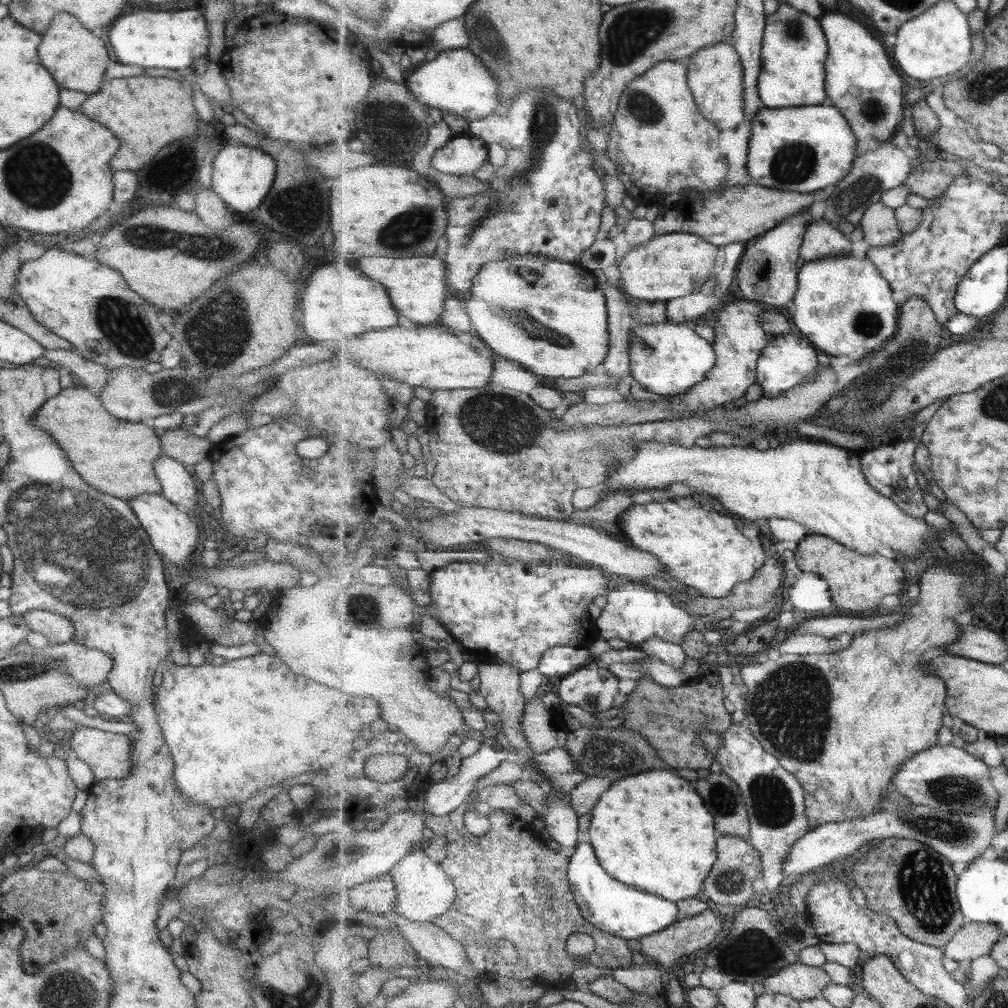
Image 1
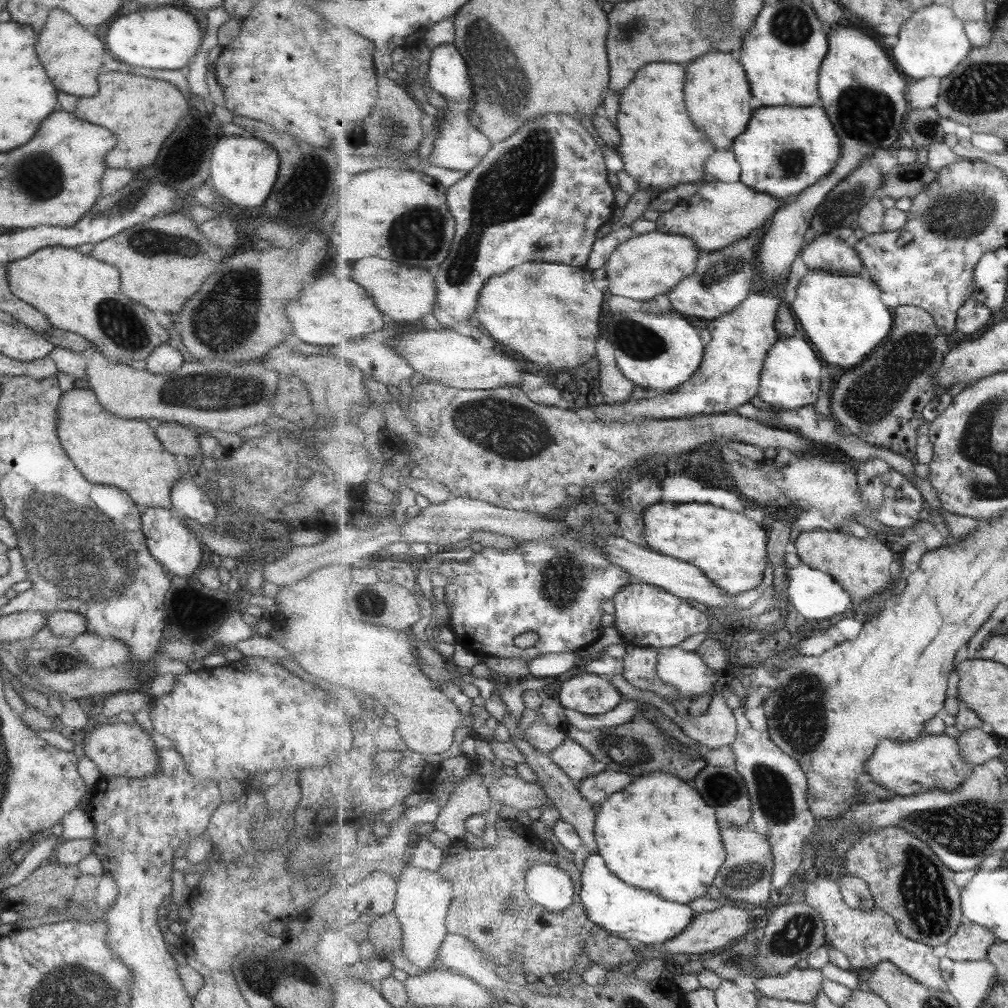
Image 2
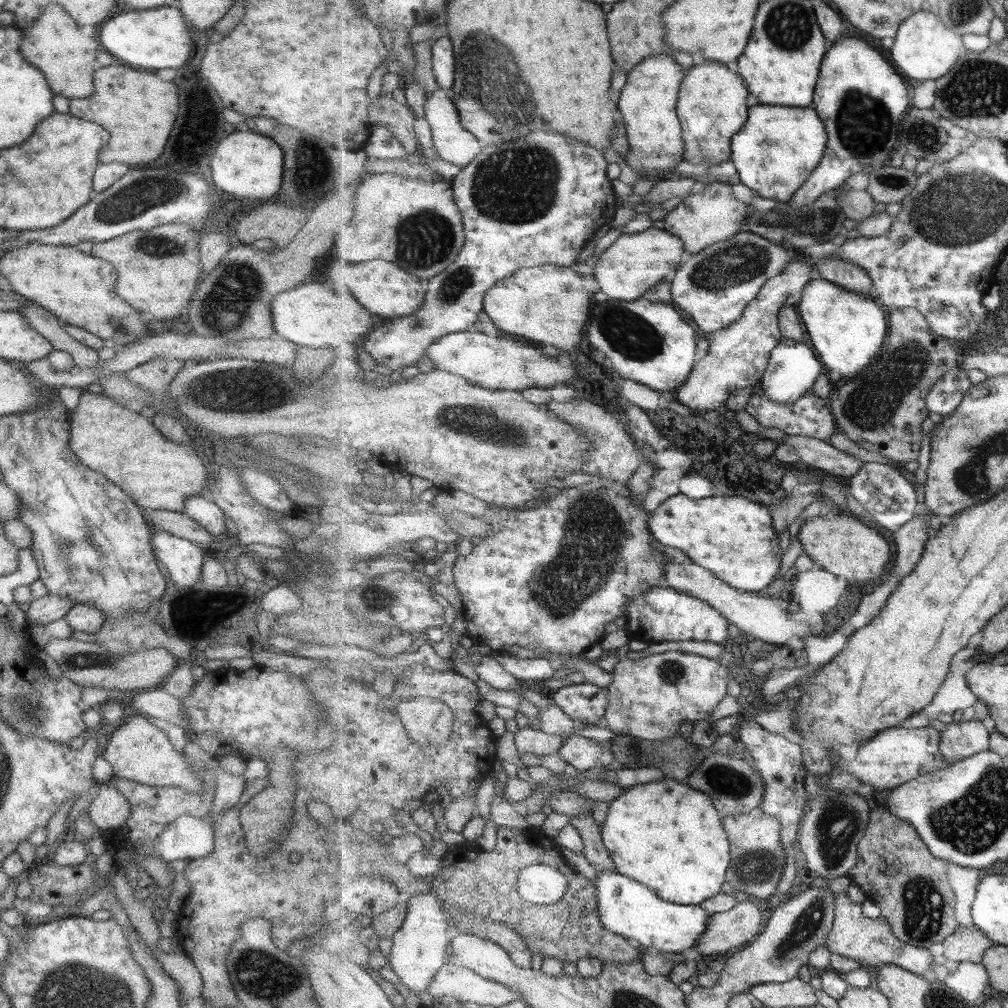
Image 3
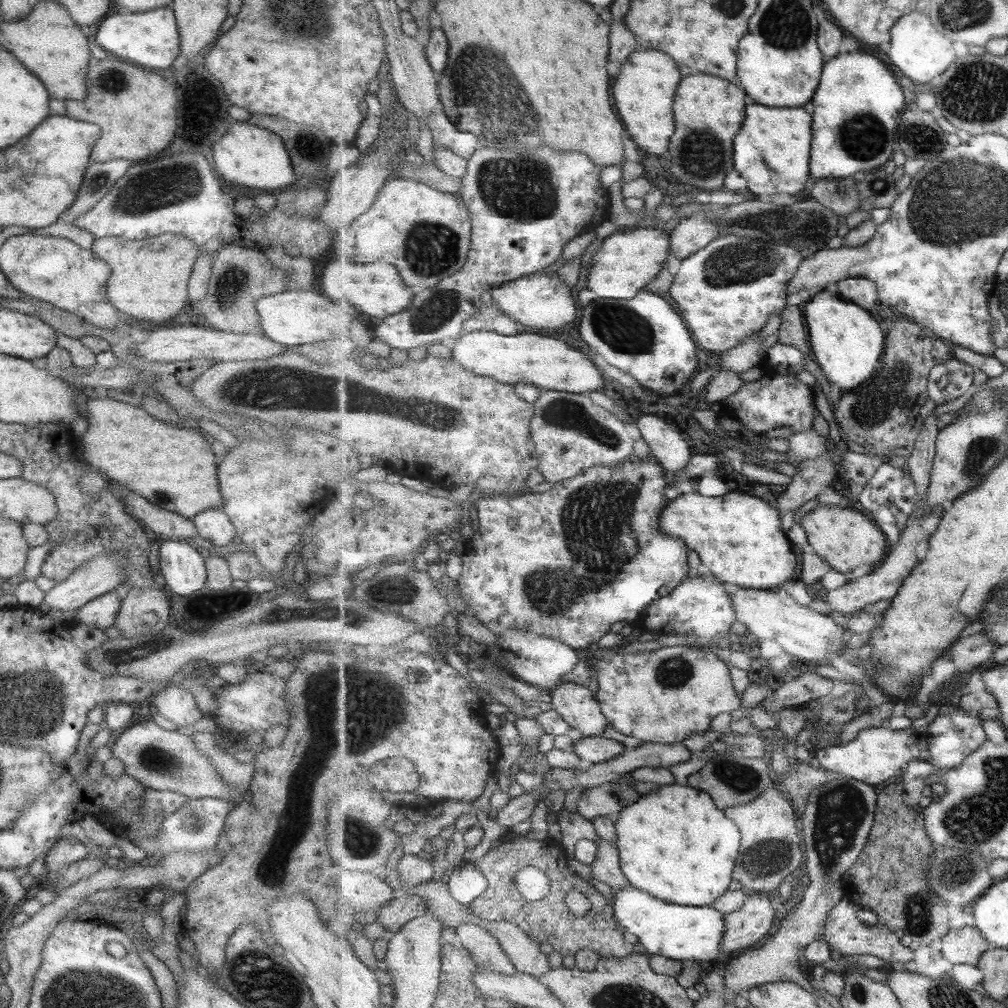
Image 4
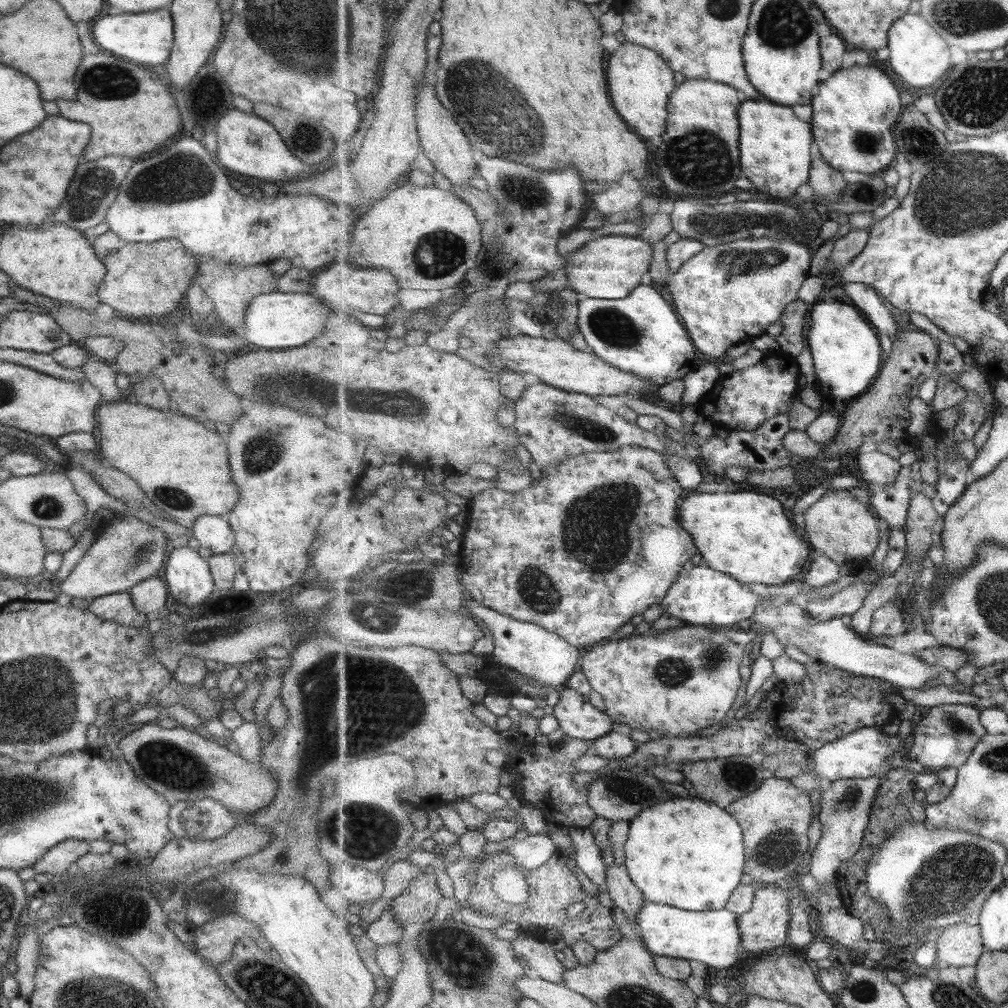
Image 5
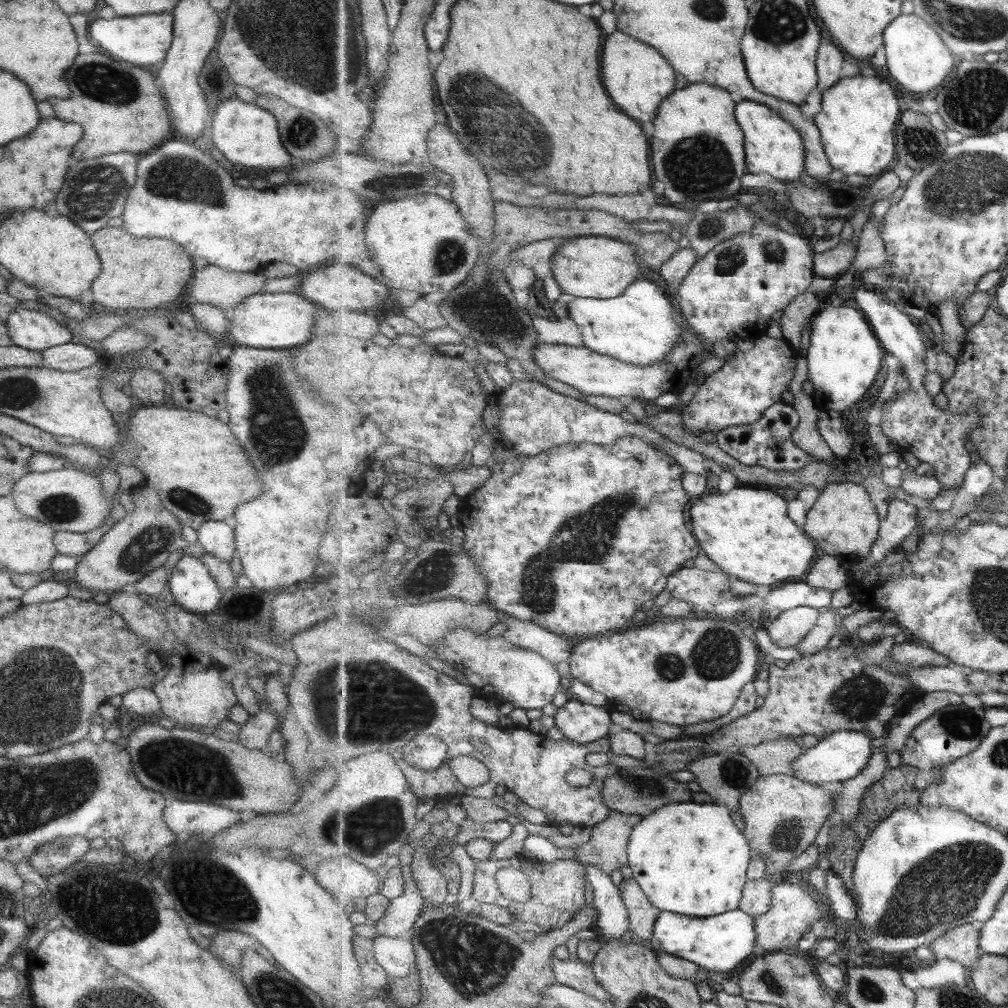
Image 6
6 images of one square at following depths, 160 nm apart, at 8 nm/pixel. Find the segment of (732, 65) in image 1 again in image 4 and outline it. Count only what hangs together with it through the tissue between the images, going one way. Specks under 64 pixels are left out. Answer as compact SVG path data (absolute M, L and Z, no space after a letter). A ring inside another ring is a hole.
M699 71L682 77L674 104L677 134L670 155L675 162L665 165L668 174L694 190L725 189L725 180L733 172L734 138L747 118L747 95L742 86L722 76Z

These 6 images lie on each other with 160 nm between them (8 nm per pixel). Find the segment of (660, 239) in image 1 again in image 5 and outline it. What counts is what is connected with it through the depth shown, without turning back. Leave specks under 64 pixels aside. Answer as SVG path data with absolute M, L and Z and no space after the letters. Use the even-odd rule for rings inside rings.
M609 235L599 240L589 240L581 250L567 255L567 272L573 290L591 298L621 300L631 295L639 285L647 281L647 274L654 259L654 246L638 236Z

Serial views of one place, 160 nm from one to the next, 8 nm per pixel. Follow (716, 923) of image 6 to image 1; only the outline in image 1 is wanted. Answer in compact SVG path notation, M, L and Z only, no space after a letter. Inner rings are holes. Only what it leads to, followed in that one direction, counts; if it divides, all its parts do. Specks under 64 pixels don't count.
M591 841L576 846L570 857L568 879L572 883L575 900L581 907L584 917L603 932L625 940L640 941L641 938L661 932L680 920L680 910L676 902L671 902L658 894L647 894L613 878L599 862Z

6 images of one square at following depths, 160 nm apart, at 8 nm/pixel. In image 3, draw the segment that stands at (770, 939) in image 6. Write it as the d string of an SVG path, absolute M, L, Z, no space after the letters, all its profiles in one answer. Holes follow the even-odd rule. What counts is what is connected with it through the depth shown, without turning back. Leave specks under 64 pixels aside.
M741 897L729 912L710 915L707 930L695 950L701 955L715 955L731 948L735 948L734 952L759 938L761 928L763 911Z

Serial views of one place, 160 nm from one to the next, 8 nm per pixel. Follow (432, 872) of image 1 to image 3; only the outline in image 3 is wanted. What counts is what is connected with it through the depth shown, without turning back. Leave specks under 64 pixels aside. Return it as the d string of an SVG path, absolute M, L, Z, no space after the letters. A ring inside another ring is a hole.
M418 890L409 899L408 913L402 928L394 934L390 968L399 977L400 983L427 1002L425 994L429 984L447 962L452 934L451 924L443 913L443 902L434 892L422 893Z

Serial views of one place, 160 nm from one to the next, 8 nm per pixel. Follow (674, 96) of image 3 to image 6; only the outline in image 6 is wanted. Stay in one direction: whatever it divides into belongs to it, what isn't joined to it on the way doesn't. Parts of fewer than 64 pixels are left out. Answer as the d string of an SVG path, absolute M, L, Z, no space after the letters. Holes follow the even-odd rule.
M615 32L605 46L603 76L609 86L609 94L613 94L613 100L639 122L655 122L661 102L676 91L675 72L672 63L659 51L623 32Z

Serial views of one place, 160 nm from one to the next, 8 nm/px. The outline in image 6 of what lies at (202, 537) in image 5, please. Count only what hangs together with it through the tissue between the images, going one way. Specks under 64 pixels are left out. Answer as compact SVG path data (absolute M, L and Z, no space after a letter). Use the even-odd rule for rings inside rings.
M209 520L196 529L197 541L206 553L229 562L235 555L233 530L225 522Z

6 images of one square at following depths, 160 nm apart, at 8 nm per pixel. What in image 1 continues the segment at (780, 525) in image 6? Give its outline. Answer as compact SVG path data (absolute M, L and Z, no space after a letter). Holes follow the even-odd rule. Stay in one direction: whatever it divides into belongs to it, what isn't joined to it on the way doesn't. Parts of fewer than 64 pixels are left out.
M672 500L651 504L634 504L618 520L617 525L622 532L619 533L620 537L641 550L655 554L673 579L695 588L704 597L725 598L731 596L734 586L751 580L769 557L769 552L764 546L766 541L764 539L747 540L741 534L741 530L737 528L733 518L727 518L721 514L707 514L707 512L703 514L703 510L684 510Z

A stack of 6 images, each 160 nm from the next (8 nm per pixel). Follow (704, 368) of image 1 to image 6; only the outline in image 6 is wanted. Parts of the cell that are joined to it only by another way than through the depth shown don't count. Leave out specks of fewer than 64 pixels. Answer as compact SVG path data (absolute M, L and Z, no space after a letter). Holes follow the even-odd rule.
M647 279L636 280L619 298L576 298L568 306L569 314L583 331L585 347L599 354L609 355L617 360L637 366L651 366L668 360L670 352L684 338L685 324L681 322L676 304L671 304L667 292Z

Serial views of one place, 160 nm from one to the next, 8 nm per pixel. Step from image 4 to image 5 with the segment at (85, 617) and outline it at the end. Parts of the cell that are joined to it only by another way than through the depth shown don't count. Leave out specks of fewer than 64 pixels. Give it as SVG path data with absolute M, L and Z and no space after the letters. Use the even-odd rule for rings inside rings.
M117 592L89 600L89 613L105 621L113 621L123 626L141 628L147 616L133 609L129 593Z

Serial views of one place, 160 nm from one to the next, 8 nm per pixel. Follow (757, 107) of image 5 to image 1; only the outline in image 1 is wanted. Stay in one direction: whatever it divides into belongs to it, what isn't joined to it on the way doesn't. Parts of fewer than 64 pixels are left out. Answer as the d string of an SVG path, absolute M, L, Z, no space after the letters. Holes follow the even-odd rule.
M817 105L799 108L763 106L753 122L747 174L761 186L812 193L845 180L857 156L858 138L844 112L836 106Z

